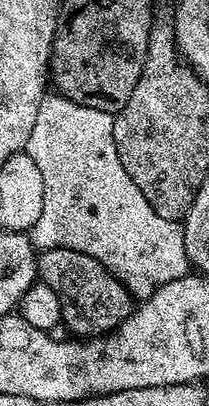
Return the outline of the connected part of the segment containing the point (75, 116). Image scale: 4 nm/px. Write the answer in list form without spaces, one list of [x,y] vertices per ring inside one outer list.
[[[47,94],[42,97],[40,102],[40,111],[36,113],[36,126],[32,126],[32,138],[28,138],[24,152],[25,155],[32,158],[32,162],[36,162],[36,167],[40,170],[40,178],[44,178],[44,206],[40,210],[40,218],[36,218],[36,222],[28,229],[30,241],[34,243],[35,249],[67,248],[68,250],[80,250],[80,254],[88,254],[92,258],[96,258],[96,262],[103,264],[130,291],[131,297],[137,298],[139,301],[147,300],[156,290],[160,290],[160,286],[164,286],[168,282],[176,282],[176,278],[191,275],[192,269],[188,250],[184,250],[182,225],[177,220],[160,218],[160,214],[156,214],[156,210],[152,210],[148,198],[144,198],[140,186],[136,186],[136,182],[132,182],[128,170],[124,170],[124,166],[120,162],[120,154],[116,154],[114,116],[111,113],[88,106],[80,106],[61,94]]]

